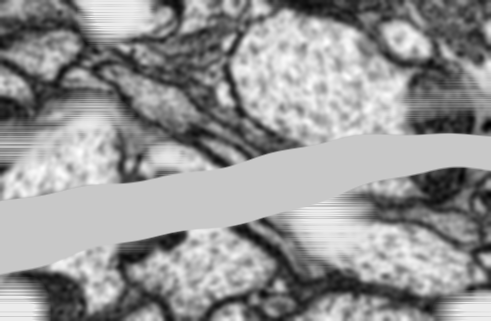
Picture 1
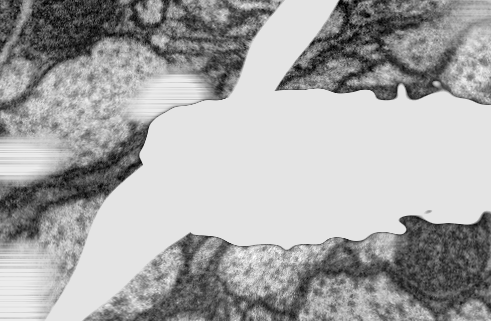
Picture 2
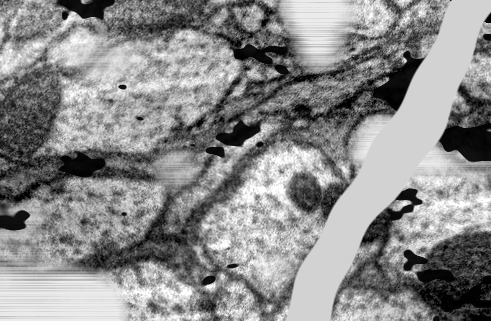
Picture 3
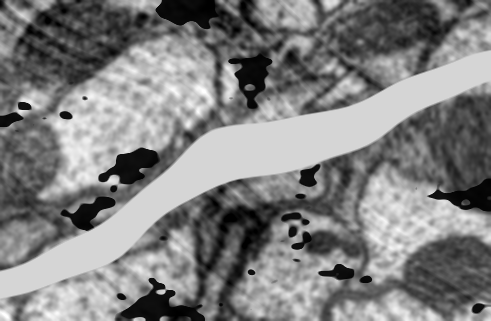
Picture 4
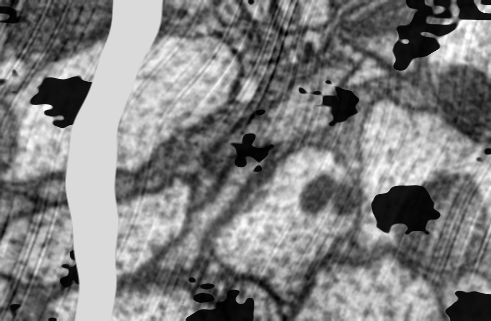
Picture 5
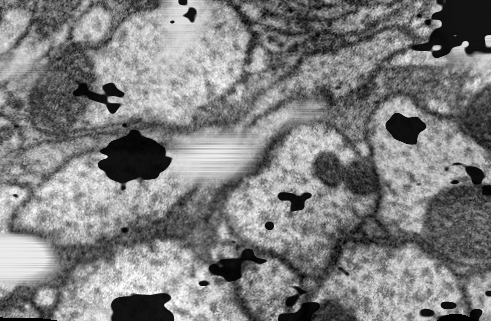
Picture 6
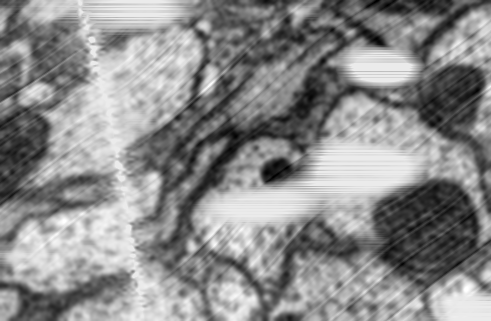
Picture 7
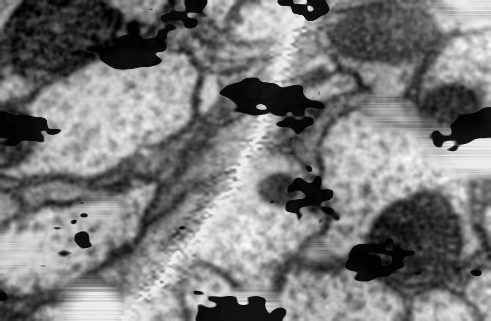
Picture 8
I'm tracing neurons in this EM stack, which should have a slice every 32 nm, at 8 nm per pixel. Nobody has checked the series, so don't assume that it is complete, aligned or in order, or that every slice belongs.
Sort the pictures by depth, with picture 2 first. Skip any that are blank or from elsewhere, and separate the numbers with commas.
2, 3, 6, 1, 7, 5, 4, 8

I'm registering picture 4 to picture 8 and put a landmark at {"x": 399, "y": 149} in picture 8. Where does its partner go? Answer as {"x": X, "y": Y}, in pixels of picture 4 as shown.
{"x": 430, "y": 206}

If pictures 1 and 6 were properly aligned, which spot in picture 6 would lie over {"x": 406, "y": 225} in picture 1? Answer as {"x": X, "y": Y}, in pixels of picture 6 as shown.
{"x": 93, "y": 154}

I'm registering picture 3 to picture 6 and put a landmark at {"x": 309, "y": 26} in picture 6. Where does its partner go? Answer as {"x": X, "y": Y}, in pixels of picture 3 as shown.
{"x": 297, "y": 58}

